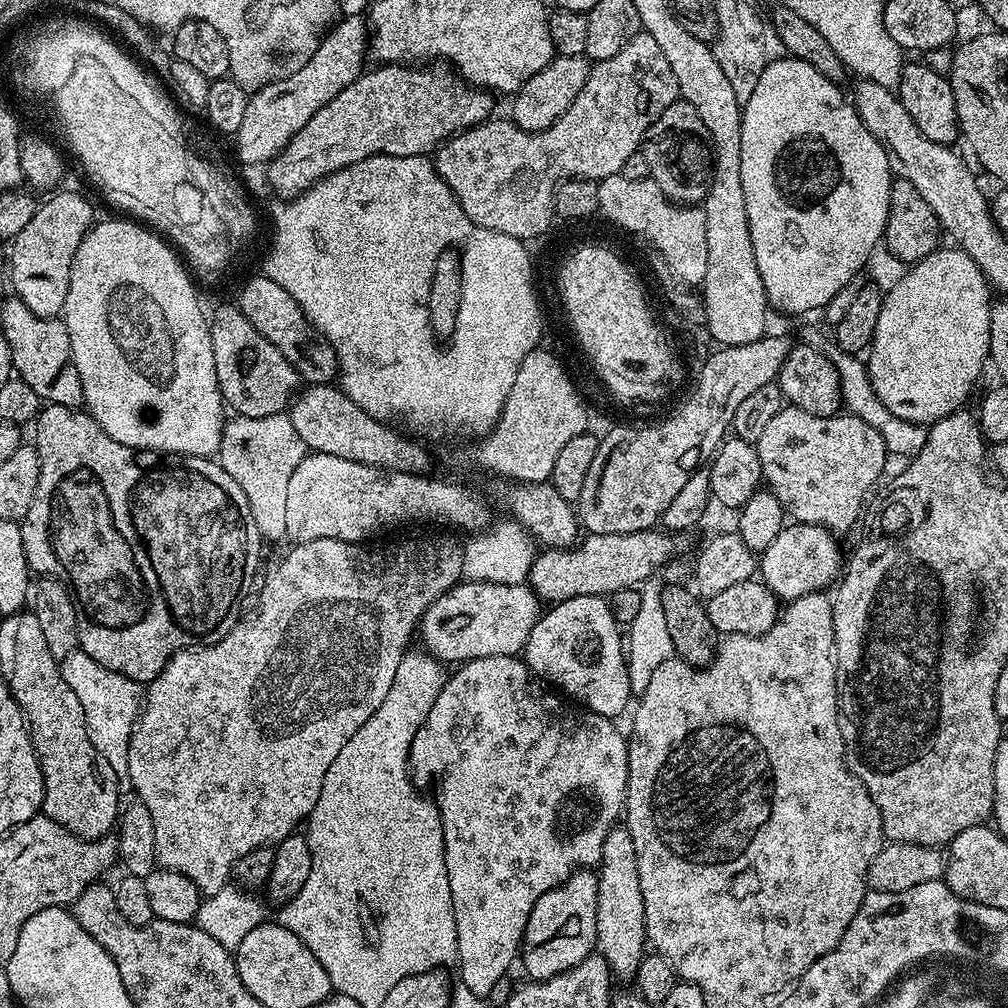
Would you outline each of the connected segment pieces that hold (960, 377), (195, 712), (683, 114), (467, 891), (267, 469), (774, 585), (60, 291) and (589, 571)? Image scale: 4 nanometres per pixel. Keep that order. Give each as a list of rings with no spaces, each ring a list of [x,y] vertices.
[[[941,246],[911,265],[905,271],[908,273],[892,289],[889,287],[885,291],[882,314],[878,314],[878,326],[866,356],[868,377],[882,406],[898,418],[925,426],[931,426],[936,420],[946,418],[946,414],[959,412],[967,405],[964,403],[972,387],[979,382],[980,371],[990,360],[988,347],[993,293],[974,258],[967,256],[959,246],[951,247]]]
[[[424,536],[421,540],[408,540],[405,544],[396,544],[393,548],[386,549],[385,552],[380,548],[368,547],[372,546],[365,546],[363,543],[351,544],[345,540],[335,540],[334,538],[318,538],[314,542],[292,544],[289,547],[289,552],[284,556],[284,561],[265,578],[264,585],[260,588],[260,605],[257,606],[256,613],[249,620],[241,619],[218,642],[205,644],[199,648],[181,648],[180,651],[175,652],[168,665],[162,670],[162,674],[158,674],[158,678],[154,678],[143,693],[140,719],[136,721],[136,728],[130,738],[130,758],[128,761],[130,762],[131,791],[134,793],[135,799],[141,800],[146,806],[146,810],[150,810],[150,818],[154,818],[154,850],[156,851],[157,865],[190,878],[190,882],[194,882],[194,886],[198,886],[198,890],[204,896],[212,896],[218,890],[229,887],[232,880],[232,867],[234,862],[238,862],[238,858],[242,858],[242,854],[250,854],[250,850],[279,844],[287,836],[293,835],[299,829],[296,828],[299,824],[301,827],[307,821],[322,794],[322,782],[326,778],[326,770],[330,770],[330,762],[334,762],[334,758],[338,758],[342,746],[346,746],[346,742],[350,742],[350,738],[354,738],[354,734],[358,734],[358,730],[374,714],[374,710],[378,710],[378,706],[382,706],[386,694],[390,694],[390,686],[394,686],[394,674],[398,674],[398,662],[402,662],[404,653],[409,651],[411,644],[408,643],[414,640],[417,635],[420,620],[426,614],[426,610],[435,600],[442,598],[442,594],[449,592],[455,584],[461,583],[464,576],[464,544],[461,541],[456,541],[452,536]]]
[[[677,98],[662,118],[650,126],[642,151],[650,179],[668,200],[696,206],[706,198],[712,181],[712,143],[706,126],[702,126],[702,118],[698,118],[698,110],[688,100]]]
[[[491,656],[463,661],[447,677],[444,686],[426,722],[418,730],[408,755],[408,771],[417,789],[424,790],[427,784],[440,784],[434,793],[436,808],[442,818],[444,834],[444,857],[446,858],[446,878],[450,878],[450,898],[456,919],[456,958],[460,964],[460,980],[463,991],[486,998],[498,978],[509,975],[512,963],[517,963],[524,943],[526,922],[534,902],[550,890],[554,890],[581,866],[599,865],[602,858],[602,844],[612,828],[617,827],[619,818],[626,808],[628,794],[628,740],[616,729],[617,721],[607,716],[599,716],[581,710],[565,702],[555,691],[549,690],[537,677],[532,675],[528,665],[520,656]]]
[[[287,413],[264,418],[235,415],[225,423],[218,463],[242,487],[263,541],[286,538],[287,487],[295,467],[306,455],[307,446]]]
[[[789,523],[778,538],[774,538],[774,542],[759,553],[759,579],[781,602],[797,600],[811,592],[827,589],[827,584],[831,585],[842,572],[840,544],[836,540],[839,539],[820,524]]]
[[[57,191],[55,194],[52,194],[52,195],[57,194],[57,196],[50,197],[49,200],[45,202],[45,204],[44,204],[44,201],[43,201],[43,203],[41,203],[39,205],[39,207],[37,207],[36,213],[34,214],[34,218],[30,218],[30,222],[26,222],[25,228],[23,228],[23,230],[21,230],[21,232],[19,232],[19,234],[17,234],[17,236],[15,236],[14,239],[11,240],[11,242],[10,242],[10,248],[12,248],[12,257],[9,258],[8,264],[9,264],[10,267],[12,267],[12,288],[13,288],[14,291],[16,291],[16,292],[13,292],[14,296],[15,296],[15,299],[18,299],[18,300],[22,301],[22,303],[25,306],[27,306],[29,308],[29,310],[33,314],[35,314],[35,316],[43,316],[45,318],[56,318],[56,317],[59,317],[61,315],[61,313],[63,313],[64,303],[66,302],[66,290],[70,290],[70,270],[72,269],[72,263],[74,262],[74,254],[78,250],[78,246],[82,242],[82,238],[85,236],[85,234],[88,233],[88,229],[91,228],[93,223],[94,223],[94,217],[92,217],[92,204],[91,204],[90,201],[87,200],[86,197],[79,196],[79,194],[76,193],[76,192],[60,192],[60,193],[59,192],[60,191]]]
[[[667,530],[656,531],[588,534],[571,547],[545,547],[532,564],[527,583],[536,591],[541,601],[552,604],[561,604],[564,600],[579,596],[608,598],[614,590],[643,585],[655,577],[652,575],[656,568],[670,563],[672,555],[680,548],[676,541],[679,539],[673,533]]]

